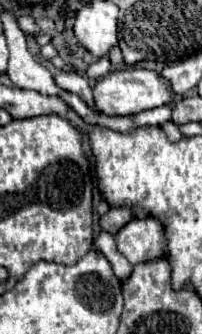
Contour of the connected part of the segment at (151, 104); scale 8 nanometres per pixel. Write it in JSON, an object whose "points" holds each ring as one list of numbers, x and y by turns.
{"points":[[116,69,116,71,100,77,96,87,92,89,92,93,94,93,96,111,100,111,104,115,134,115,134,113,140,113,146,109,160,107,174,99,166,81,160,79,158,73,148,71,148,69]]}

